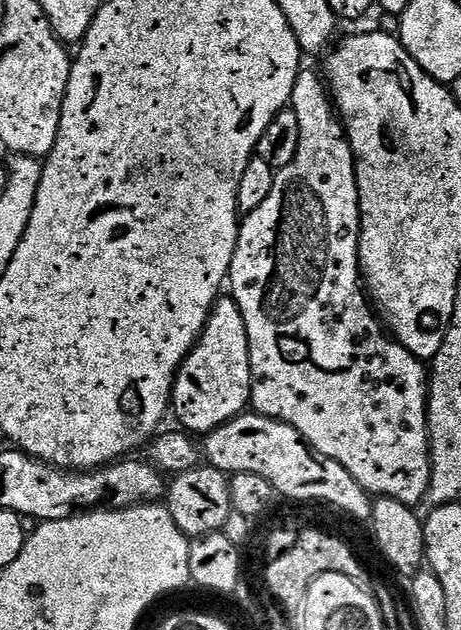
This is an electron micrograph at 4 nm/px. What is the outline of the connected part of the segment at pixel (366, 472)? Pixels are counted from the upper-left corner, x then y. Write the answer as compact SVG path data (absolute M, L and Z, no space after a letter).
M307 68L300 69L299 79L295 81L290 101L290 105L297 112L297 121L301 124L301 144L297 144L297 156L293 156L291 163L276 173L273 192L269 192L269 196L265 196L265 200L260 206L250 211L242 219L239 228L239 243L231 261L229 294L235 299L241 316L245 320L249 356L251 357L250 405L253 407L254 413L263 414L267 418L276 418L279 422L288 422L305 439L307 445L316 455L337 460L337 464L345 467L353 476L356 484L362 486L368 495L395 498L398 502L404 502L407 506L415 508L418 507L417 504L422 498L424 501L431 485L429 382L425 377L425 370L423 374L424 363L420 359L414 358L399 341L389 337L388 331L384 329L380 319L373 313L368 295L361 285L359 189L355 183L355 156L351 152L351 143L347 141L344 127L333 109L328 87L320 75L319 78Z

